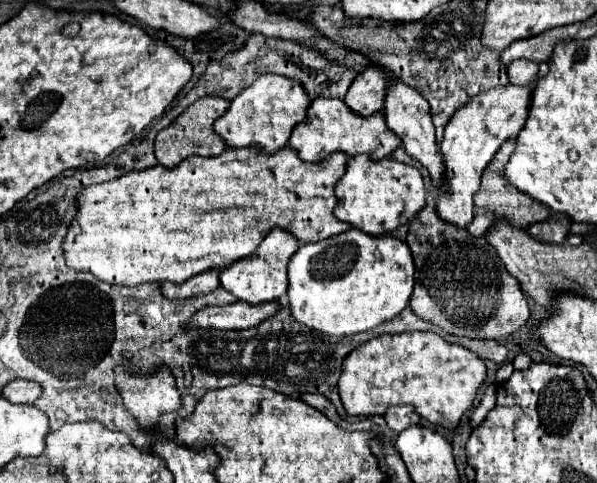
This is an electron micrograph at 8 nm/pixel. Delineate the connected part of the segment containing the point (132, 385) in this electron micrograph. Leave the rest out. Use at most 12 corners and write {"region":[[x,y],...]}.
{"region":[[117,367],[117,387],[141,429],[181,405],[173,375],[131,375]]}

